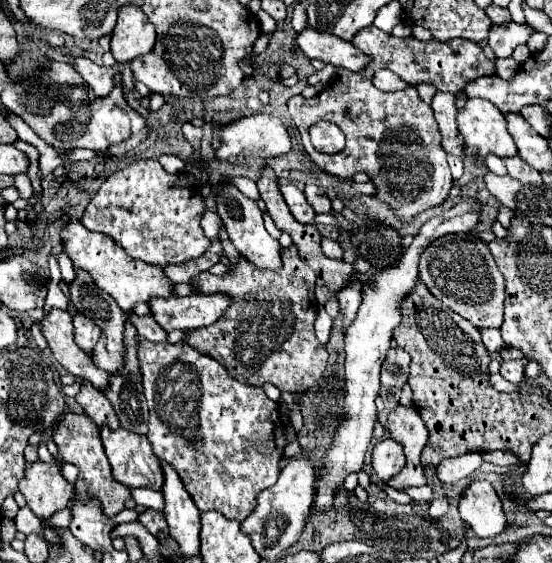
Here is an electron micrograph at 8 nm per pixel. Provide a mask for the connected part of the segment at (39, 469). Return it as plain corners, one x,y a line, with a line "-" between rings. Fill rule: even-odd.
35,461
27,467
25,477
19,481
19,491
23,493
29,509
39,517
39,519
49,519
53,513
65,509
73,497
73,485
63,477
61,463
43,463

